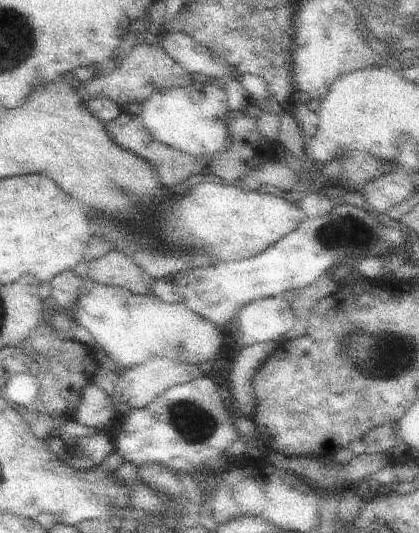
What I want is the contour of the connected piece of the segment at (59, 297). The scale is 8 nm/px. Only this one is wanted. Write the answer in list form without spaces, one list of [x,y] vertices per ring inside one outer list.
[[[64,271],[51,281],[51,295],[56,300],[56,308],[73,312],[80,296],[83,294],[84,279],[76,271]]]

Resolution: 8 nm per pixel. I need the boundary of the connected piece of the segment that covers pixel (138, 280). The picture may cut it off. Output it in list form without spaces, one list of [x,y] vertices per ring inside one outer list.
[[[108,248],[105,255],[89,262],[89,281],[126,287],[133,293],[146,294],[155,281],[132,256]]]

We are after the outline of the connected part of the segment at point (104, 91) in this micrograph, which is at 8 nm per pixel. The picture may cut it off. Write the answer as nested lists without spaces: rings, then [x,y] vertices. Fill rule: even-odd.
[[[145,40],[134,45],[126,56],[119,56],[118,64],[112,72],[98,73],[92,80],[80,86],[84,96],[92,99],[106,97],[112,102],[124,106],[132,103],[142,104],[155,91],[167,91],[172,87],[187,87],[196,82],[193,73],[187,71],[170,56],[164,47],[146,43]]]

